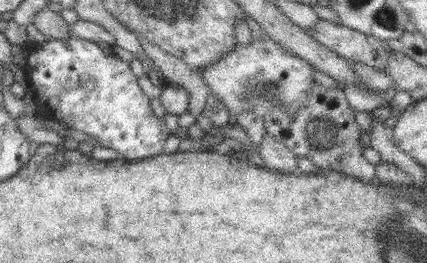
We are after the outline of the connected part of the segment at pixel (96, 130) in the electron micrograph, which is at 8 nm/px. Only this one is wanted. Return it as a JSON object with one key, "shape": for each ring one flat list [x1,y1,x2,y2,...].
{"shape":[[52,38,48,42,30,44,26,48,24,63,32,74,32,89,41,96,43,103,49,105,53,116,65,128,80,130,90,134,105,148,121,152,125,159,135,160,161,156,165,151,167,139,171,137,169,125,164,117,157,117,151,99,139,85,139,76,127,61,113,53,109,55,96,41,71,38,60,40]]}

